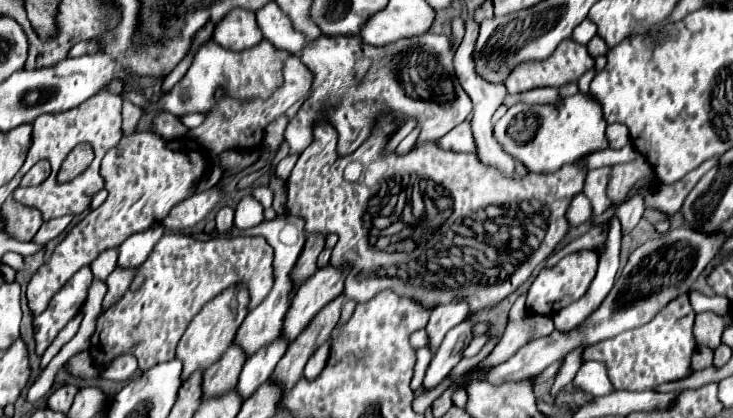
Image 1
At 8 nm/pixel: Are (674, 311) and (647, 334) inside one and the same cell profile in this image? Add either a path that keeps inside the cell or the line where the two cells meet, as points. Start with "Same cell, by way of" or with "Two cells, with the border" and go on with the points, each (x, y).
Same cell, by way of (657, 337)

